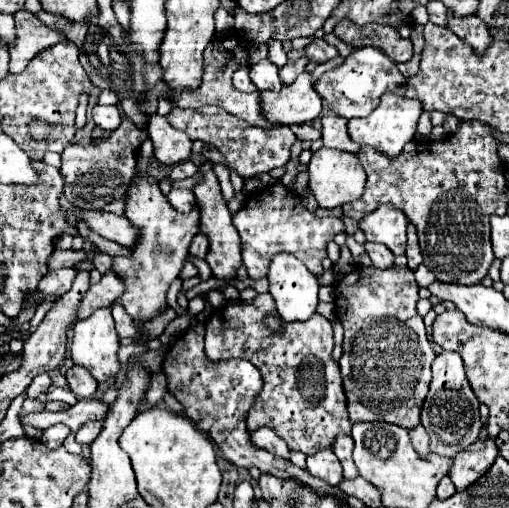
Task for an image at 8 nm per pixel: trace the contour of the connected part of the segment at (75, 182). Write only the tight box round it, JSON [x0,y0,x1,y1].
[60,117,148,209]

